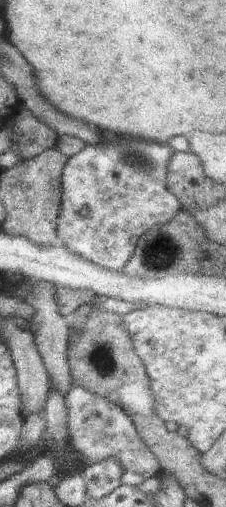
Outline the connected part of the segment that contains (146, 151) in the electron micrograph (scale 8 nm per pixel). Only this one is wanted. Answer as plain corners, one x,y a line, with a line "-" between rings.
119,136
115,142
86,144
83,150
67,158
62,172
61,210
58,222
63,245
100,267
121,270
133,254
139,236
143,236
153,226
167,224
181,210
178,198
167,192
167,162
171,154
173,150
167,144

